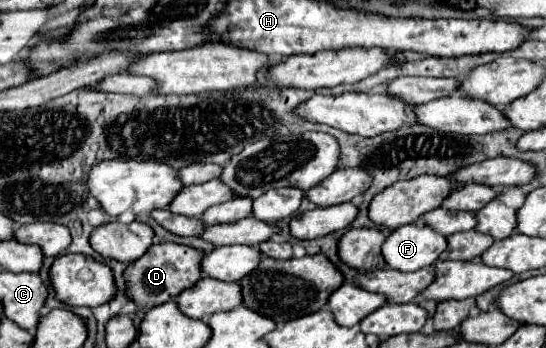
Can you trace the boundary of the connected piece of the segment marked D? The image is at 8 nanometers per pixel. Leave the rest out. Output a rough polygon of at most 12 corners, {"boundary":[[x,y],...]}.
{"boundary":[[153,244],[125,270],[129,298],[165,304],[203,278],[205,252]]}

